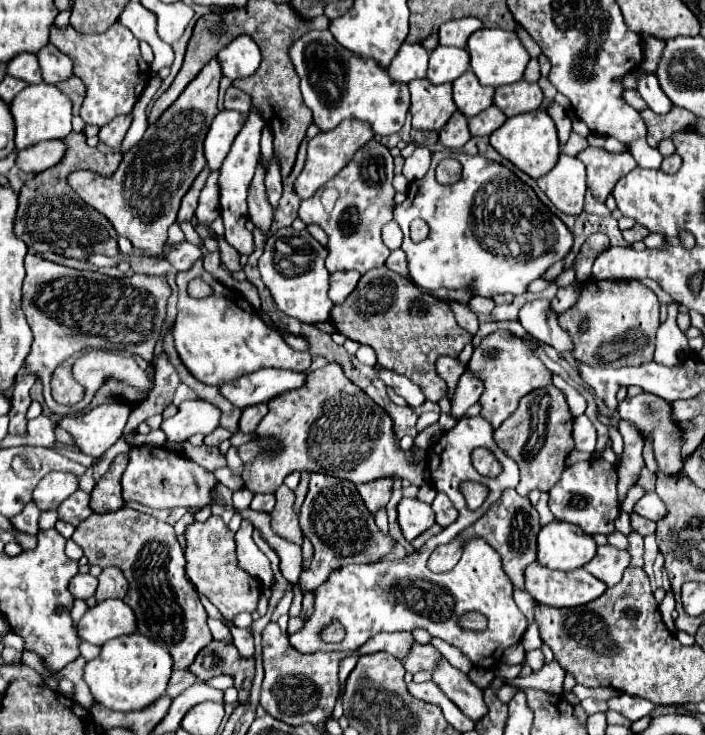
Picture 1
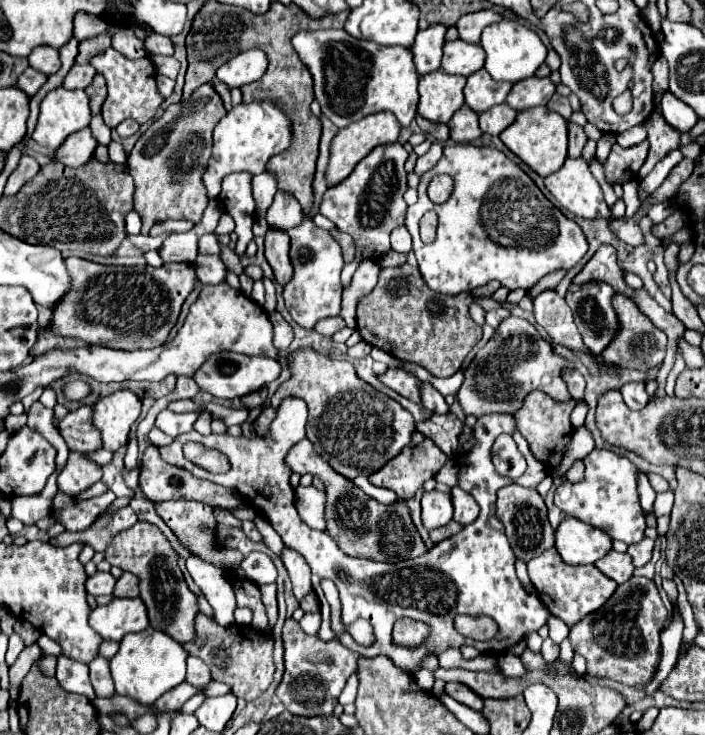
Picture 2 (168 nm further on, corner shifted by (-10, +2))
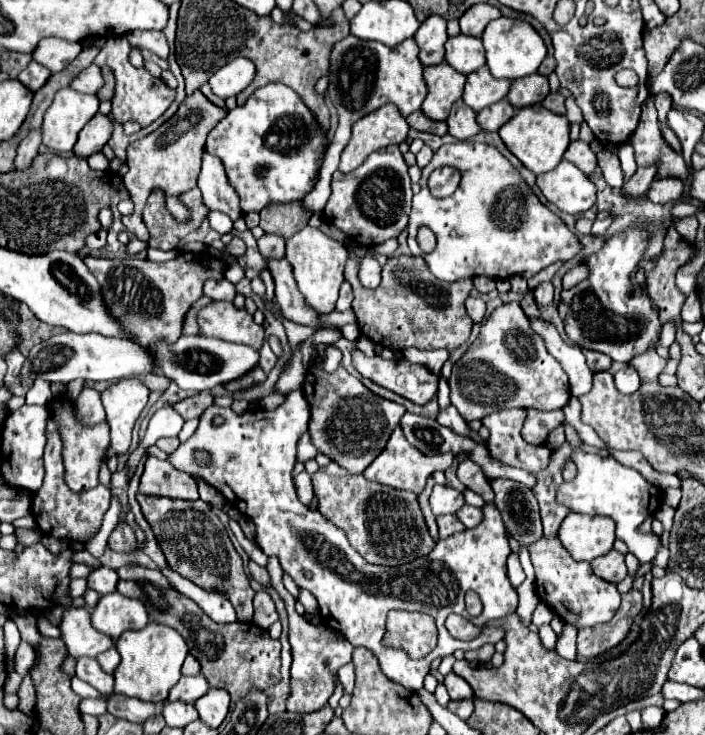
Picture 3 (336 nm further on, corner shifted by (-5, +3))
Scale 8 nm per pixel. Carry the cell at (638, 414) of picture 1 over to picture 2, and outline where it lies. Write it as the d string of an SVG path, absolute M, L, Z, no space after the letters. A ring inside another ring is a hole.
M637 381L637 383L625 383L621 389L621 395L623 395L623 401L629 409L633 411L639 411L647 405L647 393L645 393L645 383L643 381Z

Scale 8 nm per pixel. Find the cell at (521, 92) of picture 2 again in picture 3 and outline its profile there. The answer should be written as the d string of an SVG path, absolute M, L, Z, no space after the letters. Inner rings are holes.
M530 74L522 80L514 80L506 98L510 104L514 104L514 108L522 108L540 104L548 96L548 92L548 78L542 74Z

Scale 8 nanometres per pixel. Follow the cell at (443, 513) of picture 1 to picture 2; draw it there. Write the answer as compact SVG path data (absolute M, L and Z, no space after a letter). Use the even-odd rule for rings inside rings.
M453 487L451 499L453 499L453 521L457 521L461 525L475 521L475 517L479 515L479 505L475 503L475 499L469 493L463 493L463 489Z

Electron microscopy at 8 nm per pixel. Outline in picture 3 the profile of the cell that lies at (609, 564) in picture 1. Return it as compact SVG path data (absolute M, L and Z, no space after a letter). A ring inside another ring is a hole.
M612 550L610 554L604 554L590 564L592 564L592 570L596 576L600 576L602 580L612 582L612 584L622 582L628 574L626 564L624 564L624 554L620 554L618 550Z

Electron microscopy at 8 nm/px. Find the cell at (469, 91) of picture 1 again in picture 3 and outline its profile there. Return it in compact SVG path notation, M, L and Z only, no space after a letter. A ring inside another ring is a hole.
M482 66L480 70L468 74L466 88L464 88L464 102L480 112L486 106L492 106L494 102L506 98L510 90L510 80L498 80L490 74L488 66Z

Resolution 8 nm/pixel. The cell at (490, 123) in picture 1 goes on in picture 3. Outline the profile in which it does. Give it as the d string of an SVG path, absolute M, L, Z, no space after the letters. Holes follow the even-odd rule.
M500 100L500 102L480 110L476 116L476 122L482 130L494 132L494 130L500 130L500 126L506 124L514 114L516 114L516 108L508 100Z

